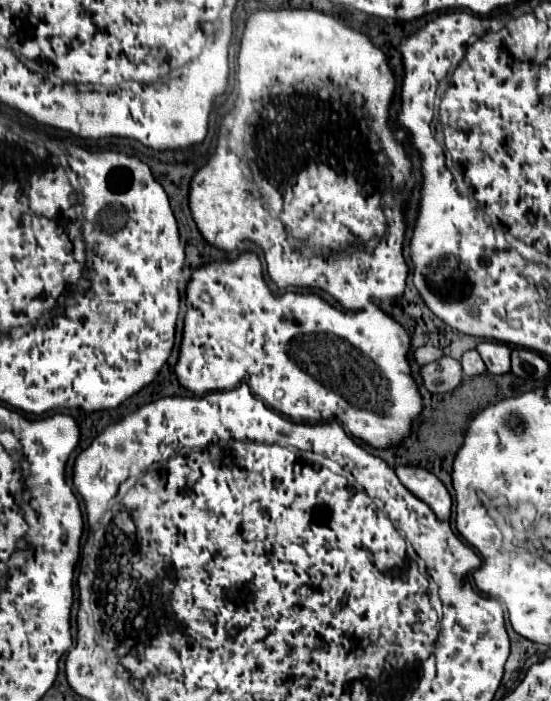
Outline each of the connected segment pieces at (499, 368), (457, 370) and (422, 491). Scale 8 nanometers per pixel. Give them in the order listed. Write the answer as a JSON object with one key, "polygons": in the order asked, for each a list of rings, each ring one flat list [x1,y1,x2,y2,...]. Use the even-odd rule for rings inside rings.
{"polygons":[[[481,342,477,344,477,352,483,358,489,374,507,374,511,370,509,352,511,348,501,342]],[[443,356,441,360,421,366,419,374,423,378,423,386,427,388,427,392,445,394,459,386,463,372,461,372,461,364,457,364,457,360]],[[397,466,395,468,401,484,433,508,439,520,449,520,451,514,451,496,443,482,429,470,421,466]]]}

